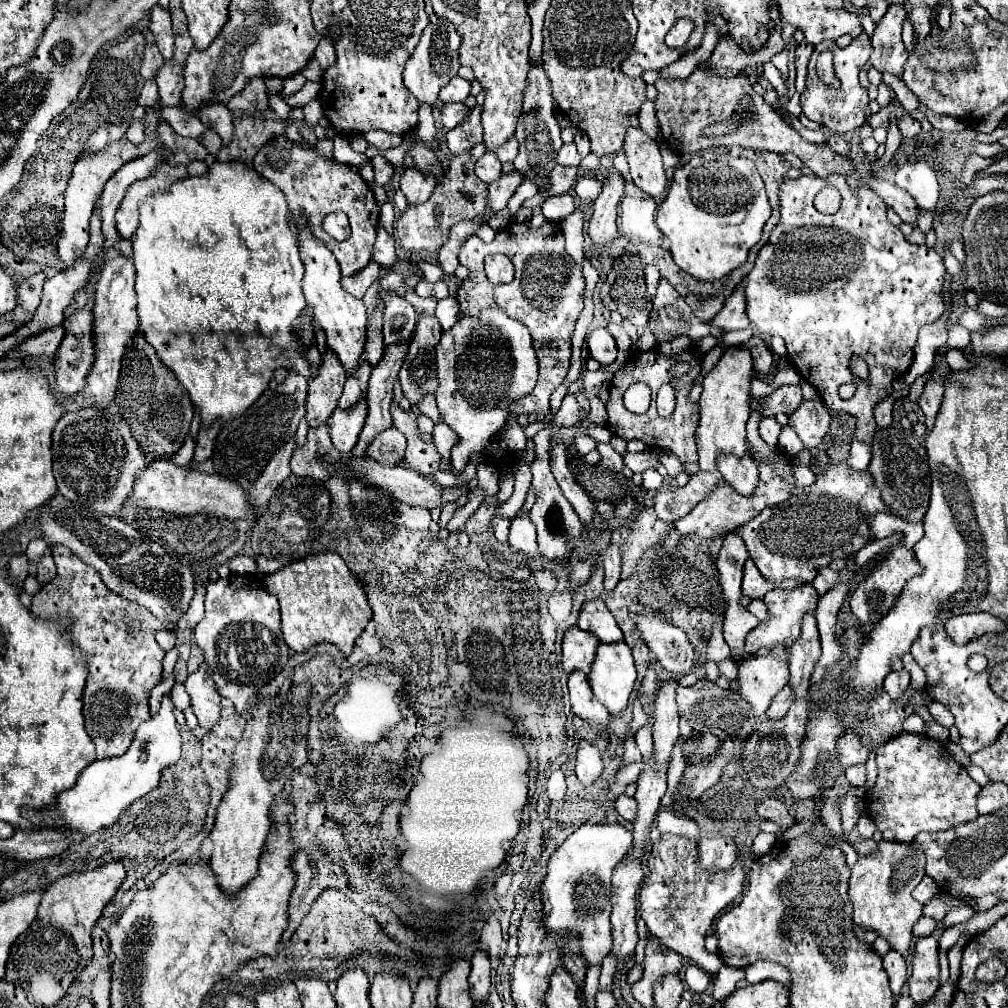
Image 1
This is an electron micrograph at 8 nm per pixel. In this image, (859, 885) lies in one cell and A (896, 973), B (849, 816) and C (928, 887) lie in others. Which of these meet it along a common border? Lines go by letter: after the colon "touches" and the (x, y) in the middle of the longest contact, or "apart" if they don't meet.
A: touches (898, 951)
B: apart
C: touches (913, 890)

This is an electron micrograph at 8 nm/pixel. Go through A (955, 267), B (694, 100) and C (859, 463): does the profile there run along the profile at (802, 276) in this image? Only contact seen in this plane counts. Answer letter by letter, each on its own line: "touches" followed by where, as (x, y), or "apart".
A: touches (943, 262)
B: touches (830, 176)
C: touches (860, 440)

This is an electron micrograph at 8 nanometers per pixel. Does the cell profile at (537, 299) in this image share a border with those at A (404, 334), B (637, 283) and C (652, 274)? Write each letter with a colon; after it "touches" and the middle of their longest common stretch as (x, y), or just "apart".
A: apart
B: apart
C: apart

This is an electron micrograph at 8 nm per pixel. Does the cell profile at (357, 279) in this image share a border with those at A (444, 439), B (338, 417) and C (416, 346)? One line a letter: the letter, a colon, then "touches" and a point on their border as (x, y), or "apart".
A: apart
B: apart
C: apart

